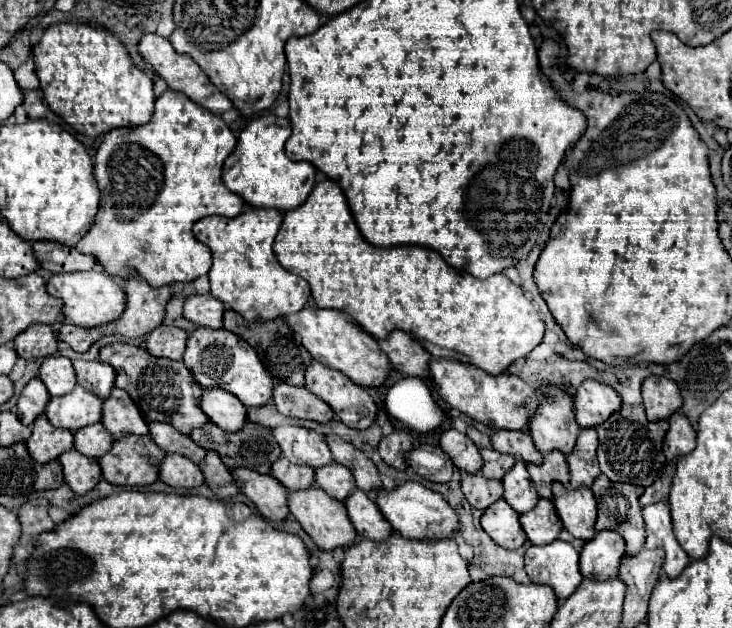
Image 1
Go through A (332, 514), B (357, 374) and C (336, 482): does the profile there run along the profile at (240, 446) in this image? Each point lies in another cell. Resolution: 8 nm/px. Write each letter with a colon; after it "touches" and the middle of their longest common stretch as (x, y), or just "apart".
A: apart
B: apart
C: apart

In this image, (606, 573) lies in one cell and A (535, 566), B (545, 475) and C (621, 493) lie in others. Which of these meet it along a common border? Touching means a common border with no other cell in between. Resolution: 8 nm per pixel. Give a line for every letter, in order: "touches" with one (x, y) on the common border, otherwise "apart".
A: touches (578, 566)
B: apart
C: touches (618, 534)

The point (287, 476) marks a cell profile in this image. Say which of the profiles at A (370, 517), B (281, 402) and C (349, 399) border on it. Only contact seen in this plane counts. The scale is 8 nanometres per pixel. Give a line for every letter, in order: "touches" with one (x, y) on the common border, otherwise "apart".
A: apart
B: apart
C: apart

